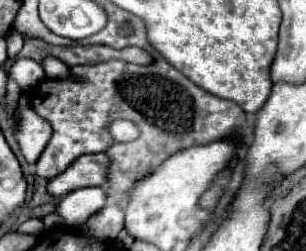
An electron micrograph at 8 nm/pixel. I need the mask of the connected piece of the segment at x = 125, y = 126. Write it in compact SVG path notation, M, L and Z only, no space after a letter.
M115 120L111 124L111 134L117 142L131 142L139 136L139 128L129 120Z

